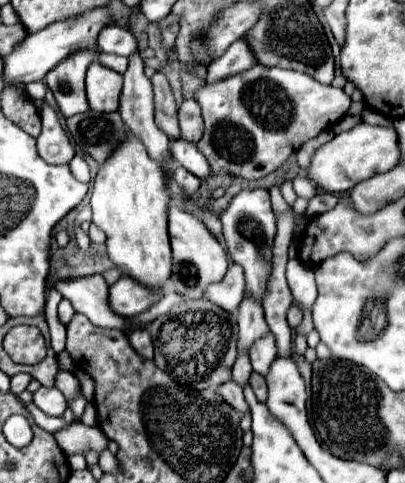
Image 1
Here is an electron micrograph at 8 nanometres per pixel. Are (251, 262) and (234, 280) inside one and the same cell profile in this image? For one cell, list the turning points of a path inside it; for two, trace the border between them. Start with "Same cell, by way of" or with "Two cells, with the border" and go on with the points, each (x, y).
Two cells, with the border (230, 262), (238, 263), (238, 265), (242, 266), (245, 275), (244, 299)

